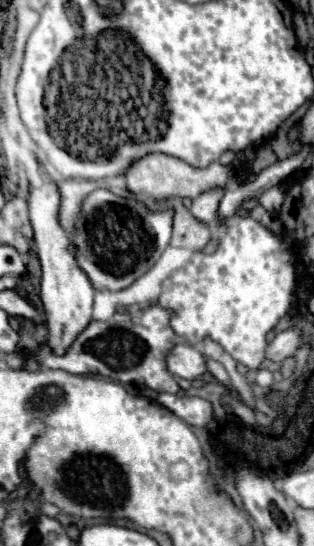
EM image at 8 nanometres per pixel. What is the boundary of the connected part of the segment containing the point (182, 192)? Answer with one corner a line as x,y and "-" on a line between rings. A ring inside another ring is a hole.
152,152
146,154
142,158
136,158
128,170
124,172
124,180
126,180
126,190
132,194
148,194
152,196
156,202
166,202
168,198
196,198
202,192
208,192
212,188
224,188
228,184
228,178
232,180
236,176
236,164
232,166
224,166
220,162
210,164
208,168
194,168
186,162
182,162
180,158
174,156
166,156
160,152

